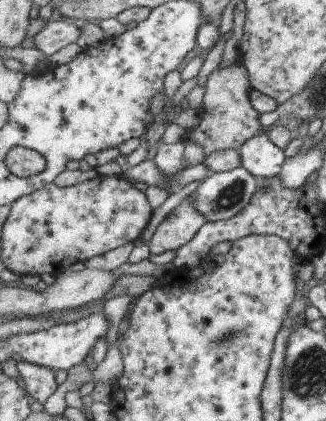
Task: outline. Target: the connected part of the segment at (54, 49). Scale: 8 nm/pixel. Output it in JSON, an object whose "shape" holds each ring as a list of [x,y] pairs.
{"shape":[[[59,16],[53,17],[34,41],[39,49],[52,57],[81,38],[81,27],[82,23]]]}

